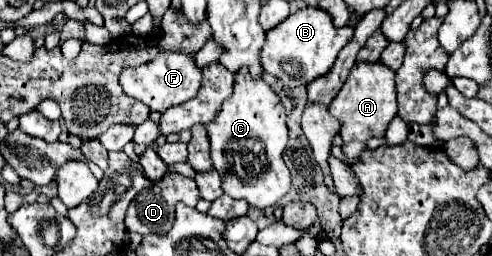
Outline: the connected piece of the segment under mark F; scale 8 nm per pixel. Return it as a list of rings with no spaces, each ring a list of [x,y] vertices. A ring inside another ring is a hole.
[[[162,50],[148,64],[124,69],[120,76],[120,84],[128,96],[142,100],[150,110],[164,112],[170,106],[182,104],[196,96],[196,92],[202,84],[202,72],[194,64],[194,58],[190,54],[176,52],[176,50]]]

